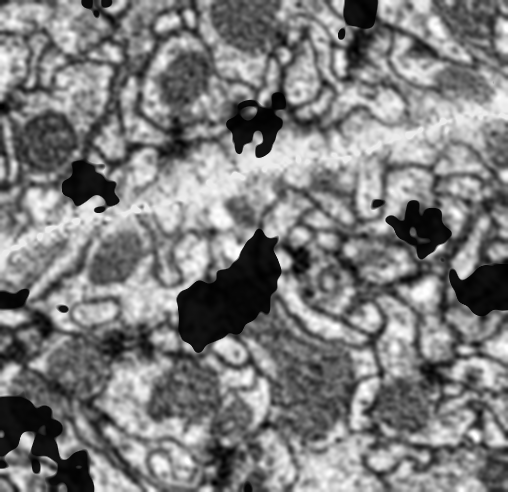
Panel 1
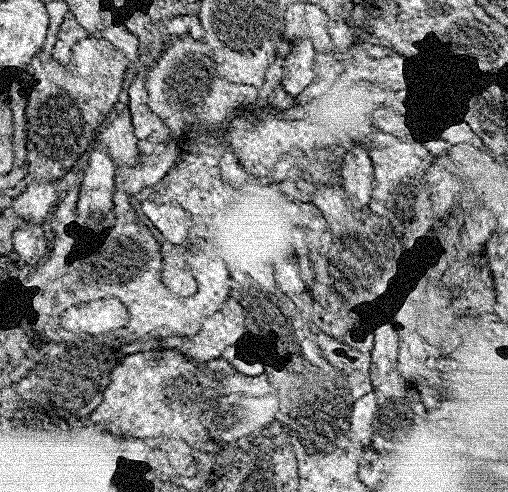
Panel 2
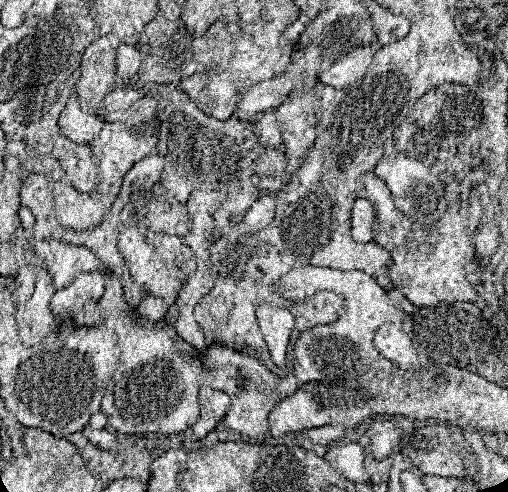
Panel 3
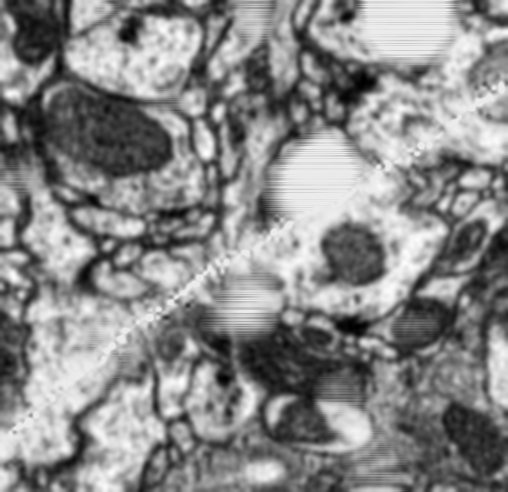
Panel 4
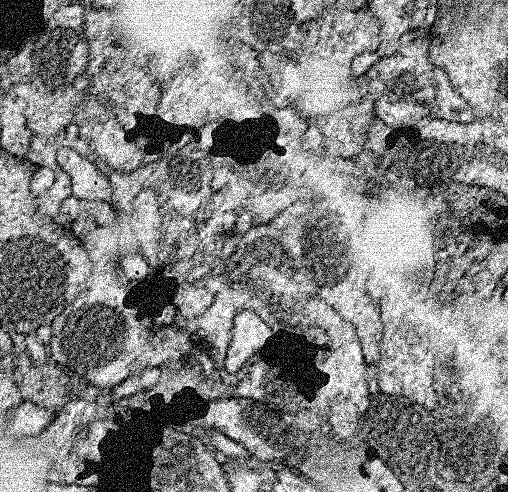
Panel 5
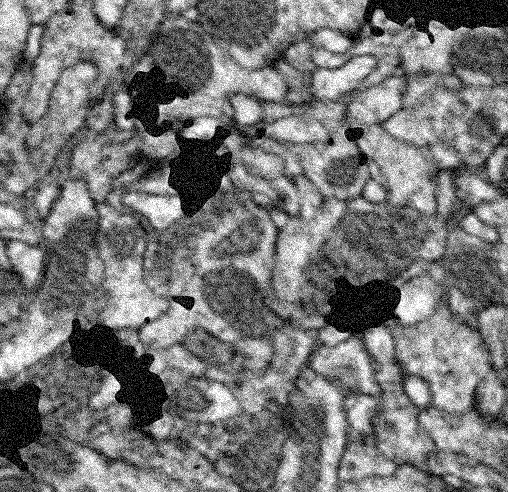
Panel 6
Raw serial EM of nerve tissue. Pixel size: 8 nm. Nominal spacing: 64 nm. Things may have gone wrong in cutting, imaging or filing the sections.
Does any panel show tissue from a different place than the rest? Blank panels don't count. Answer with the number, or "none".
4

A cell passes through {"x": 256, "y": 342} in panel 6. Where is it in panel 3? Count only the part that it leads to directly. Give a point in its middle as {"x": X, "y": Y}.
{"x": 427, "y": 268}

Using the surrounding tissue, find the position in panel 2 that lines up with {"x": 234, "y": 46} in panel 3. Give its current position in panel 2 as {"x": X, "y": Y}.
{"x": 433, "y": 343}

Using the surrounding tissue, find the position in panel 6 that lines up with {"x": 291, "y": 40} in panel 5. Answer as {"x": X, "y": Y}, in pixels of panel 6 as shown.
{"x": 458, "y": 301}

